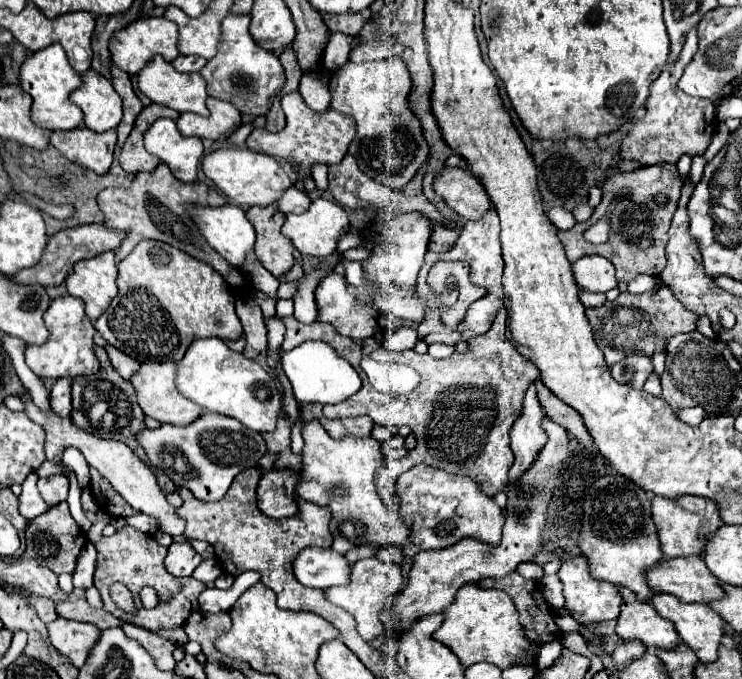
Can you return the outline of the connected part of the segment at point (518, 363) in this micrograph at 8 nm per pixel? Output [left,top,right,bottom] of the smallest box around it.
[282,308,540,502]

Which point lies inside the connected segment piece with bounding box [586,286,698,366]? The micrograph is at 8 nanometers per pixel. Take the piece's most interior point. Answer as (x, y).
(631, 324)

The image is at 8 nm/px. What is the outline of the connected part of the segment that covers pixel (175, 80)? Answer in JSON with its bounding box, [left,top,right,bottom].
[138,56,208,116]

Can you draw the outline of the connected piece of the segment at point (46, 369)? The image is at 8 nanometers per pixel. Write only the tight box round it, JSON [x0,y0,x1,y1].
[26,294,98,378]

